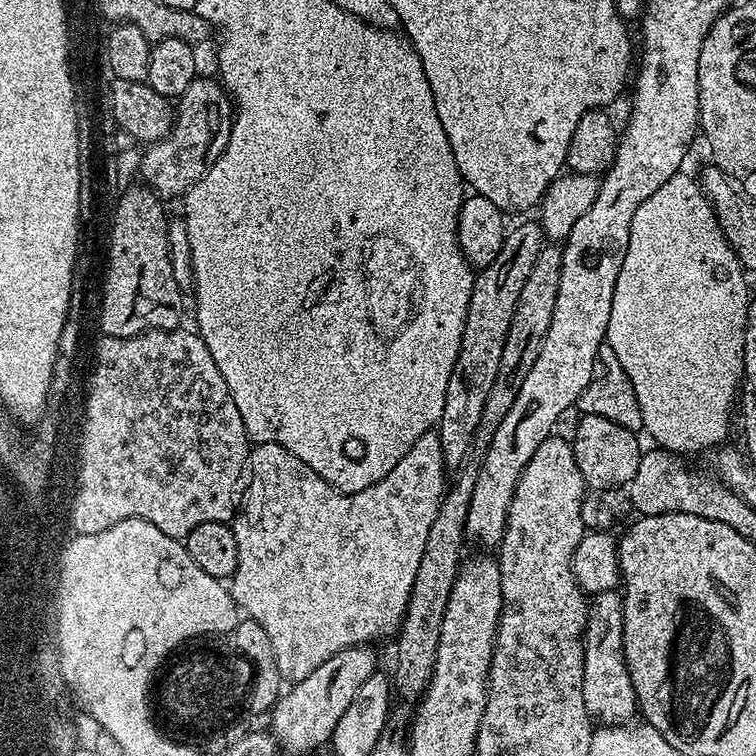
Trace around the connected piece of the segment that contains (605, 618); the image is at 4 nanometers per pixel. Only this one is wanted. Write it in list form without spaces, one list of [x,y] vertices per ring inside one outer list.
[[[616,590],[595,593],[588,610],[588,626],[584,629],[582,698],[589,716],[604,726],[627,724],[638,712],[634,686],[624,661],[623,625],[624,601],[621,593]]]

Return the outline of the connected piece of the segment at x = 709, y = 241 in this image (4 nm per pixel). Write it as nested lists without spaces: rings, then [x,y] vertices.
[[[684,170],[676,172],[670,182],[658,186],[658,190],[654,190],[654,194],[650,194],[650,198],[638,206],[634,222],[630,222],[630,242],[626,246],[626,258],[622,262],[618,282],[614,286],[614,302],[610,306],[606,337],[606,343],[612,347],[614,354],[618,354],[618,362],[622,362],[622,370],[626,370],[626,378],[630,378],[630,386],[634,386],[634,394],[638,394],[638,406],[642,406],[643,431],[649,432],[659,447],[677,454],[704,452],[707,448],[715,449],[727,441],[724,439],[728,436],[728,423],[732,420],[732,403],[735,400],[737,403],[738,389],[744,375],[744,331],[750,299],[746,269],[720,229],[720,223],[716,221],[716,209],[704,195],[697,177],[687,176],[686,173]]]

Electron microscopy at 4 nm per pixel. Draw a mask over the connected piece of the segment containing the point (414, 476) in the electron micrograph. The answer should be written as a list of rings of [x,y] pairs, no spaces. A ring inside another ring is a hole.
[[[435,431],[422,434],[422,438],[418,438],[418,442],[410,446],[410,450],[406,450],[406,458],[402,458],[402,462],[398,462],[398,466],[394,466],[394,470],[390,470],[390,474],[386,474],[382,482],[374,482],[374,486],[366,486],[366,490],[361,492],[336,491],[321,476],[314,474],[314,470],[310,470],[310,466],[306,466],[302,458],[290,454],[290,450],[277,444],[256,444],[249,451],[246,468],[246,487],[243,489],[238,511],[230,524],[234,542],[238,542],[238,562],[234,574],[230,577],[230,591],[241,613],[247,619],[258,622],[262,630],[266,630],[266,638],[270,638],[270,646],[274,648],[274,662],[281,677],[288,682],[301,680],[306,678],[306,674],[318,670],[318,666],[322,666],[326,658],[338,654],[338,650],[368,646],[376,642],[372,640],[380,640],[383,636],[395,637],[400,631],[400,622],[404,619],[410,590],[418,574],[418,562],[422,562],[422,550],[426,550],[426,538],[430,538],[434,514],[438,514],[440,499],[446,491],[446,469],[439,435]]]

